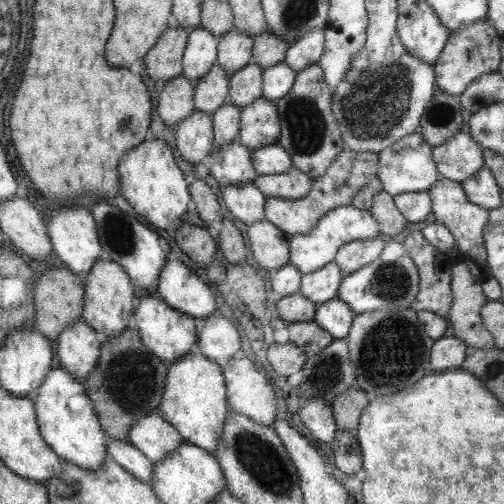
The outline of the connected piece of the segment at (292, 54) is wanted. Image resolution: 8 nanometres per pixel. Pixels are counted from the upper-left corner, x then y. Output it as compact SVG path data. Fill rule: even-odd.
M315 28L311 32L305 32L299 40L288 45L283 62L294 73L303 71L318 62L323 52L323 32L322 28Z

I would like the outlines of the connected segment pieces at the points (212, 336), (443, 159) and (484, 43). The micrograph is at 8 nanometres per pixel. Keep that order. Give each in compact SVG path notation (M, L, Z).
M211 314L209 318L198 322L198 326L196 345L203 356L219 366L237 356L239 334L223 316Z
M456 132L439 146L432 147L432 158L440 177L462 183L472 178L484 166L483 149L467 133Z
M487 17L476 20L475 24L461 28L460 31L450 32L440 58L433 64L437 89L457 96L481 75L499 72L501 42L501 36L496 32L495 26L488 22Z

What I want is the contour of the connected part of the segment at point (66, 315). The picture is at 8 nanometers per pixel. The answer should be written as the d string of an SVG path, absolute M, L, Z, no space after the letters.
M66 267L49 268L35 281L33 287L33 300L36 306L36 320L31 325L49 340L60 338L61 331L77 319L82 318L84 312L84 281L76 273Z

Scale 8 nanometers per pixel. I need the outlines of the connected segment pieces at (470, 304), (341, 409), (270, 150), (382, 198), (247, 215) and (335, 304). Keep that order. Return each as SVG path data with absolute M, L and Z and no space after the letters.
M461 262L451 264L452 306L449 307L449 326L455 337L460 338L470 350L494 346L492 334L484 327L480 311L487 302L481 291L481 282Z
M356 386L349 387L343 395L336 396L331 406L336 415L338 429L355 431L358 426L359 416L363 413L367 402L369 400L366 398L365 392L362 392Z
M273 143L251 150L253 169L257 175L277 175L288 172L292 159L281 145Z
M379 191L373 195L373 202L369 212L376 218L380 226L380 232L387 236L395 236L403 230L406 220L401 216L400 210L396 207L394 198L389 193Z
M252 183L225 187L221 190L221 198L231 216L245 225L264 219L267 197Z
M335 298L318 304L316 316L312 321L319 328L325 329L334 339L343 339L349 332L353 317L351 309Z

